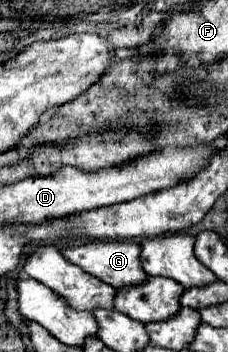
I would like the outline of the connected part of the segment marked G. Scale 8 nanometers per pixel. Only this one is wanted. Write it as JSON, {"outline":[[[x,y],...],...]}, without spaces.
{"outline":[[[94,239],[88,241],[84,245],[76,245],[76,247],[62,247],[60,249],[62,255],[72,261],[74,265],[80,265],[86,273],[102,279],[104,283],[122,289],[122,287],[130,287],[130,285],[140,285],[148,279],[148,275],[144,273],[142,265],[140,265],[140,245],[134,241],[106,241],[106,239]]]}

